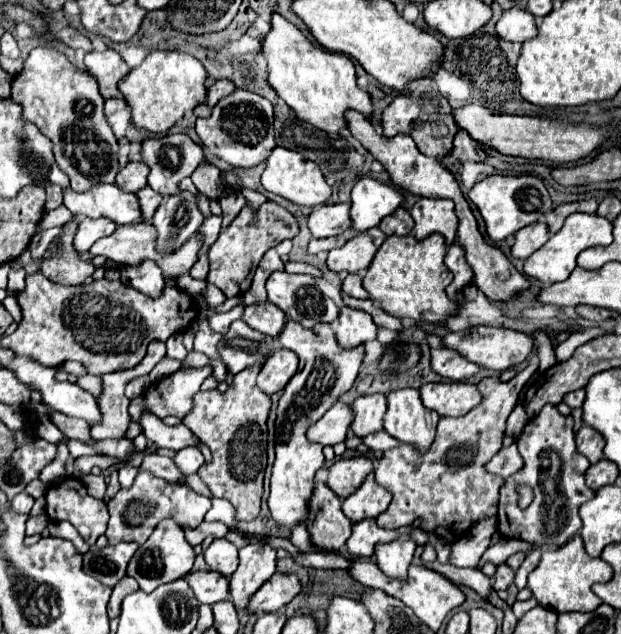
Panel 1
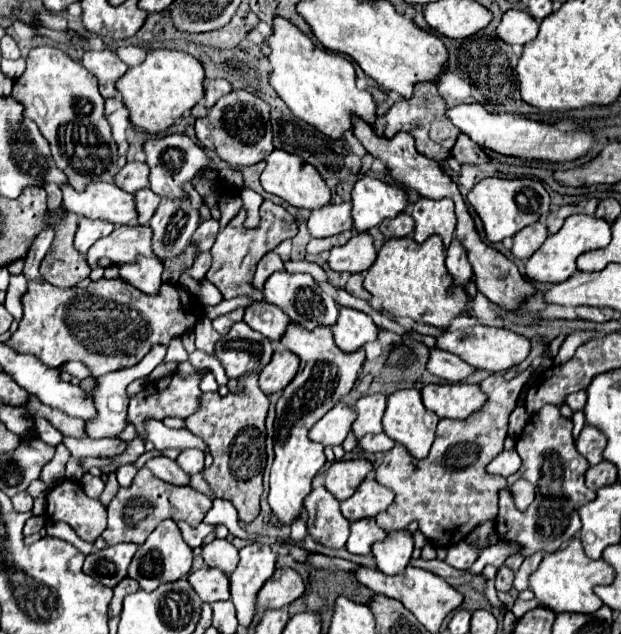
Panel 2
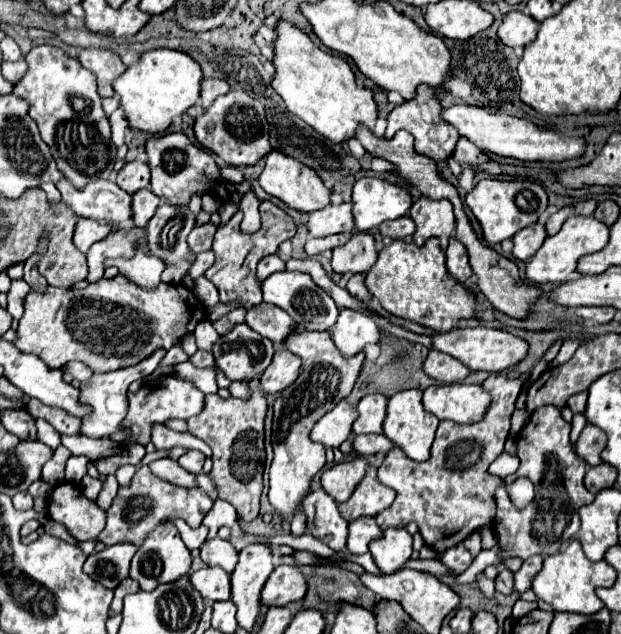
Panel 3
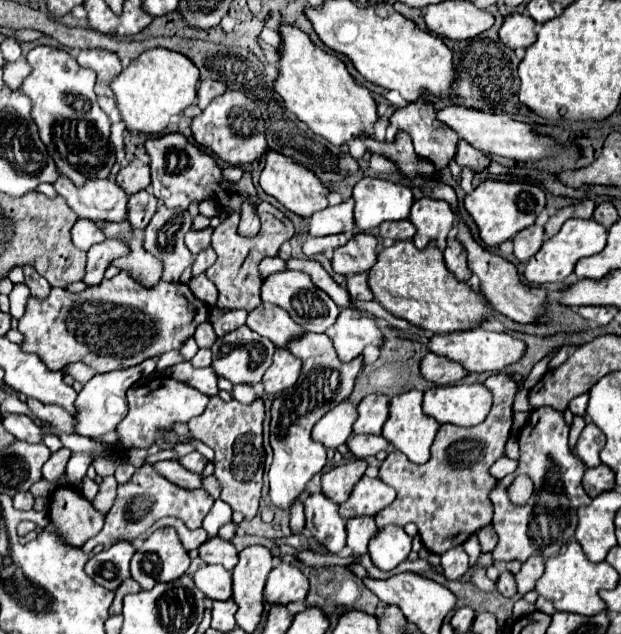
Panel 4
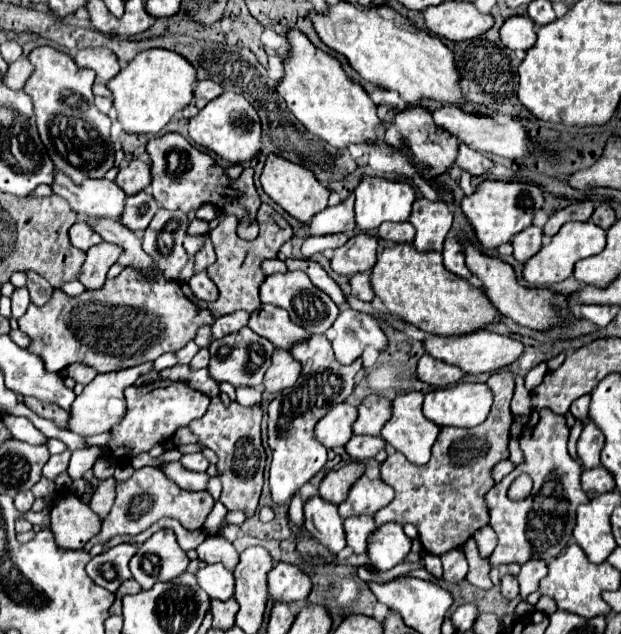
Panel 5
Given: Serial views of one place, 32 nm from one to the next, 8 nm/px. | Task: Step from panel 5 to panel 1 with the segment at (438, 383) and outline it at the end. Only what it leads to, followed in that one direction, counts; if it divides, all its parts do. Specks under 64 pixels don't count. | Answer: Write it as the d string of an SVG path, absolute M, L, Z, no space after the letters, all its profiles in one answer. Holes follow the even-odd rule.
M438 348L432 350L432 358L430 358L430 368L432 372L440 374L446 380L452 382L460 382L470 378L472 374L476 374L480 370L480 366L464 360L458 352L452 352L448 348Z

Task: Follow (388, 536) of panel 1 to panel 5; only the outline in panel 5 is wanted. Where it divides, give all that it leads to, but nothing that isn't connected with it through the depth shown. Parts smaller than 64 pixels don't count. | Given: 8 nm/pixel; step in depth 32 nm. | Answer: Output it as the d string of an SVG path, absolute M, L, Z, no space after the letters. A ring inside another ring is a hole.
M350 516L344 520L344 532L348 546L354 550L354 554L366 552L366 540L376 530L372 516Z

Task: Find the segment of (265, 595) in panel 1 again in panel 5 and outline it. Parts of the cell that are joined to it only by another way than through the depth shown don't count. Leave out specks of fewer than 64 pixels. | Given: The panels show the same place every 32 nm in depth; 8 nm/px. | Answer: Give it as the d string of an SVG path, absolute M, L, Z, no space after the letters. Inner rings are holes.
M278 562L268 574L268 592L270 598L282 602L306 600L312 590L312 580L298 566Z

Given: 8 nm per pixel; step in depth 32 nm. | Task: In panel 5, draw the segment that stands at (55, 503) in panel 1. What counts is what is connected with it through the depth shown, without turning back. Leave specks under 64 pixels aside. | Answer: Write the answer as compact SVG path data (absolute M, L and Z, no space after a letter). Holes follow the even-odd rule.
M64 494L50 512L50 530L64 550L80 550L100 532L100 518L74 494Z

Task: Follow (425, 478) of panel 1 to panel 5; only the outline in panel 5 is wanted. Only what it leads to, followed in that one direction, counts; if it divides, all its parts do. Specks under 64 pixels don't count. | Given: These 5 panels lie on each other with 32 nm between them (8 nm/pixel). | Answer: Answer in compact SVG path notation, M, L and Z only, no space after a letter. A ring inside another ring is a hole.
M510 370L494 372L486 382L494 394L494 404L488 420L476 428L442 428L434 444L432 458L424 466L406 460L404 454L394 452L382 462L382 480L396 492L394 500L376 512L376 526L386 522L414 524L418 538L428 554L444 554L466 544L476 530L488 524L488 510L484 494L492 488L492 468L508 458L510 440L510 400L514 394L514 374Z

